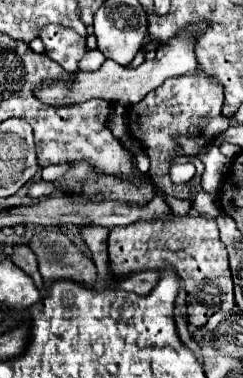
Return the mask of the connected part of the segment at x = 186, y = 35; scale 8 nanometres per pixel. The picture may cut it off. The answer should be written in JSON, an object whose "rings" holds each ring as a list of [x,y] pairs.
{"rings":[[[198,20],[198,22],[184,26],[178,34],[174,34],[166,44],[162,44],[158,48],[158,54],[156,54],[154,60],[148,60],[138,68],[130,68],[130,66],[122,66],[114,60],[106,60],[102,64],[102,68],[96,70],[96,72],[78,72],[78,78],[72,84],[46,82],[46,86],[40,86],[36,90],[36,94],[42,102],[52,104],[52,106],[84,102],[84,100],[90,100],[90,98],[104,98],[108,102],[118,102],[122,106],[138,104],[148,92],[158,88],[166,78],[190,74],[198,68],[198,58],[194,54],[194,42],[198,42],[198,34],[202,34],[204,28],[206,28],[206,20]]]}

